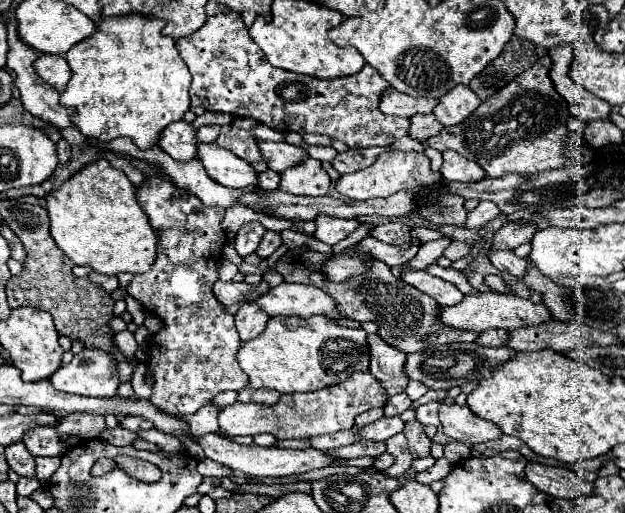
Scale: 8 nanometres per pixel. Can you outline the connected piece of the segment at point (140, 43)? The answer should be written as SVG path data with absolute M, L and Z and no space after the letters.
M105 16L97 20L95 32L89 38L81 40L65 54L73 76L67 88L61 92L61 106L73 112L73 124L81 130L83 136L91 136L105 142L119 136L127 136L141 150L147 150L149 146L155 146L159 142L159 134L167 124L181 120L183 114L189 110L191 74L175 48L175 40L171 36L161 34L163 26L165 22L155 16Z

